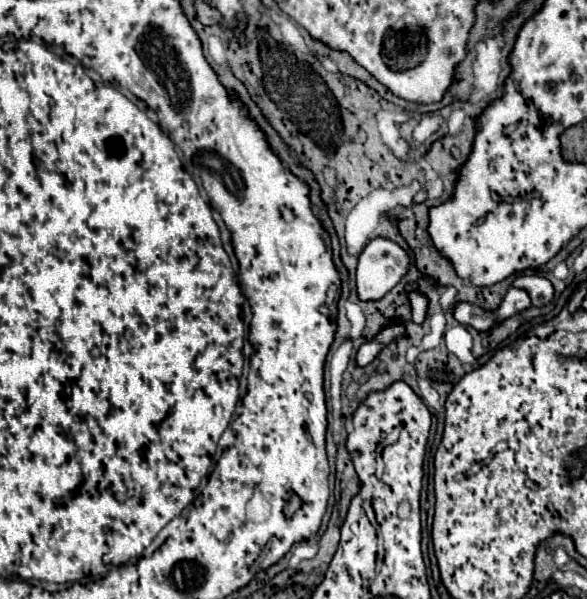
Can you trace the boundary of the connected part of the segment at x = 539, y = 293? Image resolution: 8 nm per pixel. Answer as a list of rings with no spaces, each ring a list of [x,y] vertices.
[[[524,275],[524,277],[518,277],[512,285],[518,287],[518,289],[524,289],[530,295],[530,301],[532,301],[534,307],[544,307],[554,297],[552,283],[546,277],[540,277],[540,275],[530,275],[530,277]]]

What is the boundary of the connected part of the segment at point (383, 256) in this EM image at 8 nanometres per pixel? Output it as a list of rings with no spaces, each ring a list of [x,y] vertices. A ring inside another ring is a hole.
[[[372,239],[358,257],[356,287],[360,301],[382,299],[408,271],[408,253],[390,239]]]

